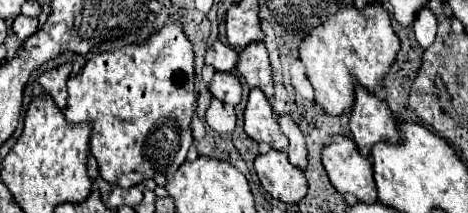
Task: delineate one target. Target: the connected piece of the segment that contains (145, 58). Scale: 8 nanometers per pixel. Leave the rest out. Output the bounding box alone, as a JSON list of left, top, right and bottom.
[65,21,197,187]

